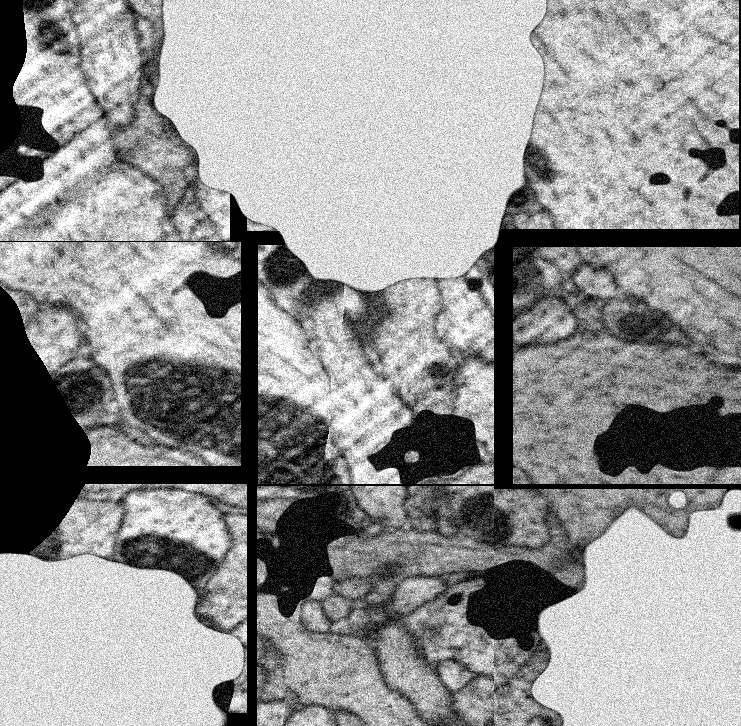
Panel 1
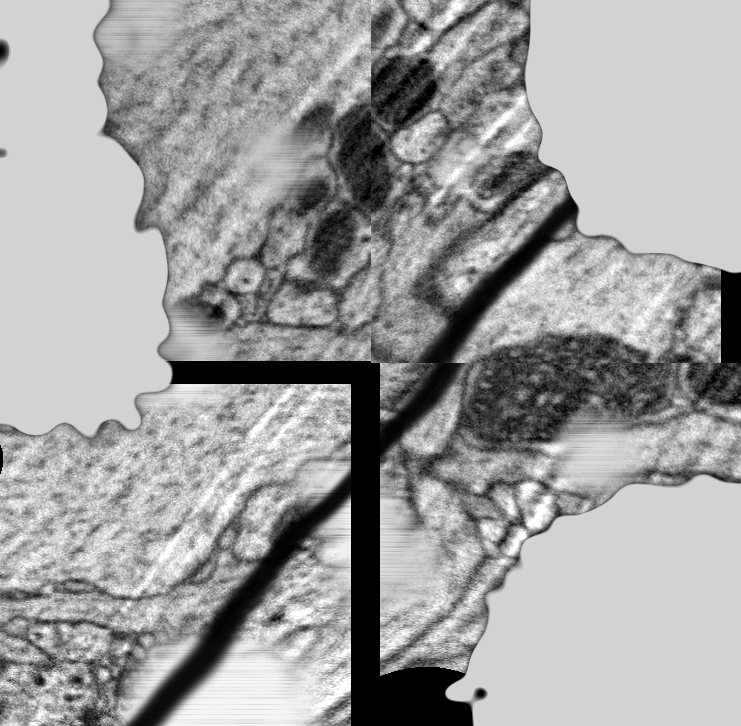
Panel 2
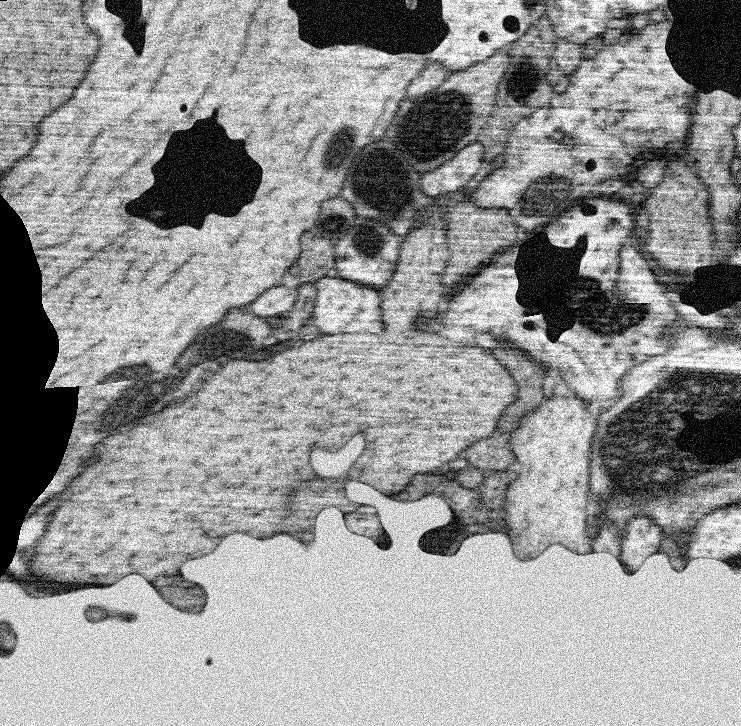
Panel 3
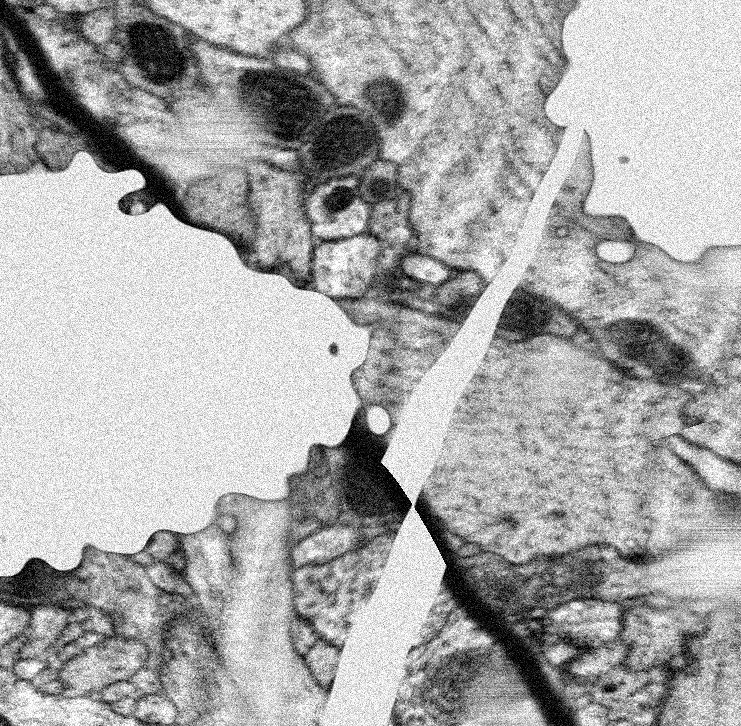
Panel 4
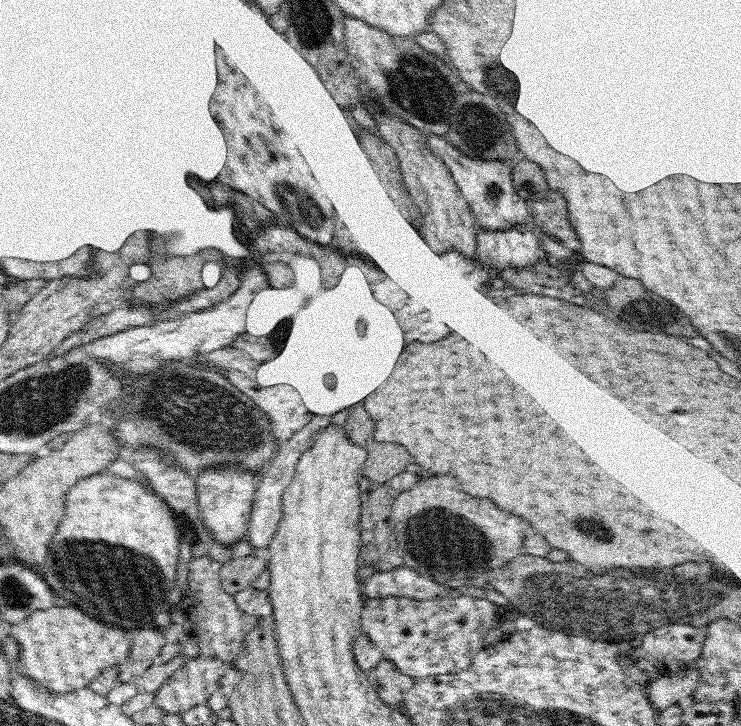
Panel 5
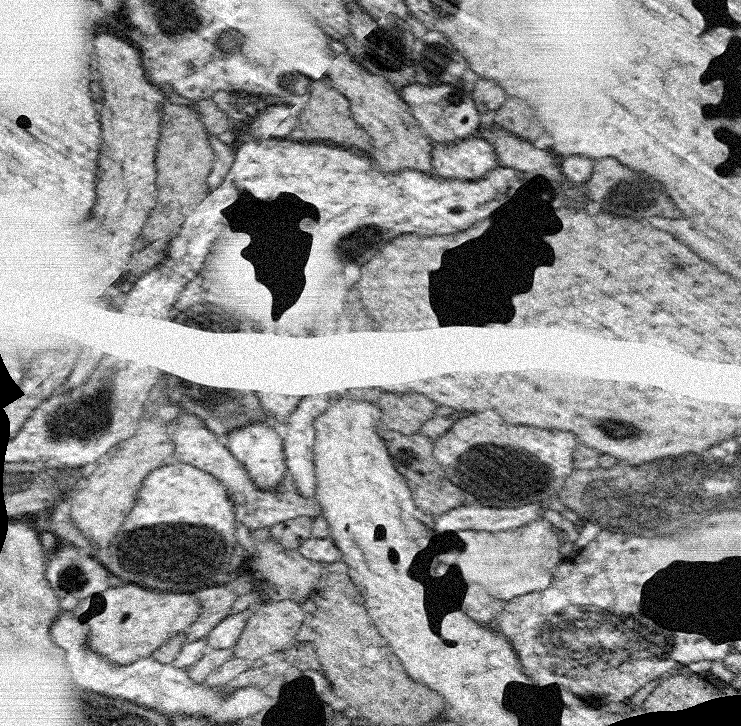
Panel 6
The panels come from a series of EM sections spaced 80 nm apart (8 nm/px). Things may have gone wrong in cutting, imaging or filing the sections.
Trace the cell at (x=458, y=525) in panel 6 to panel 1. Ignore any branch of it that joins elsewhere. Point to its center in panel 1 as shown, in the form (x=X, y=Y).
(x=410, y=593)

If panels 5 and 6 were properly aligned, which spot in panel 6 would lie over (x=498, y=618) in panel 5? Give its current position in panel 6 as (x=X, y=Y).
(x=570, y=532)

